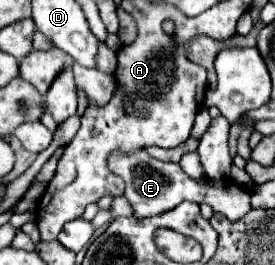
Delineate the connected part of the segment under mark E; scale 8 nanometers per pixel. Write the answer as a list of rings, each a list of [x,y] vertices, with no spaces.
[[[110,155],[108,157],[108,169],[122,177],[126,183],[124,197],[132,205],[132,217],[144,219],[152,215],[160,215],[166,211],[172,211],[182,201],[194,201],[194,203],[206,203],[214,209],[214,213],[222,213],[230,221],[238,221],[242,215],[250,211],[250,191],[236,185],[232,179],[228,181],[214,181],[214,179],[190,179],[178,163],[164,163],[156,161],[150,155]]]

